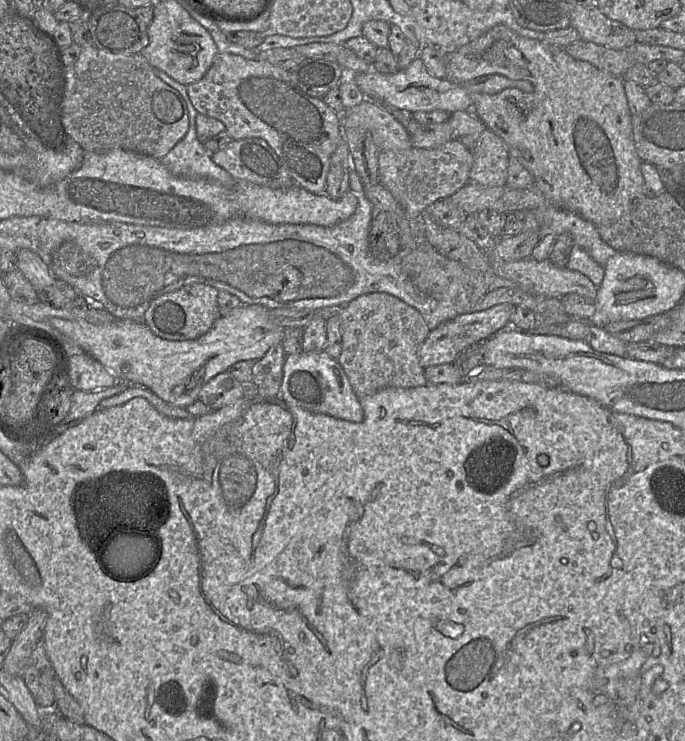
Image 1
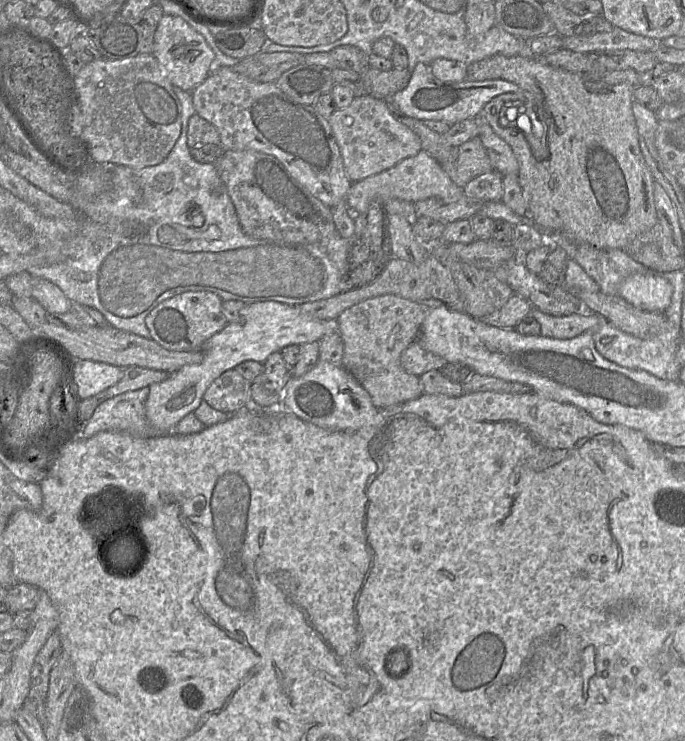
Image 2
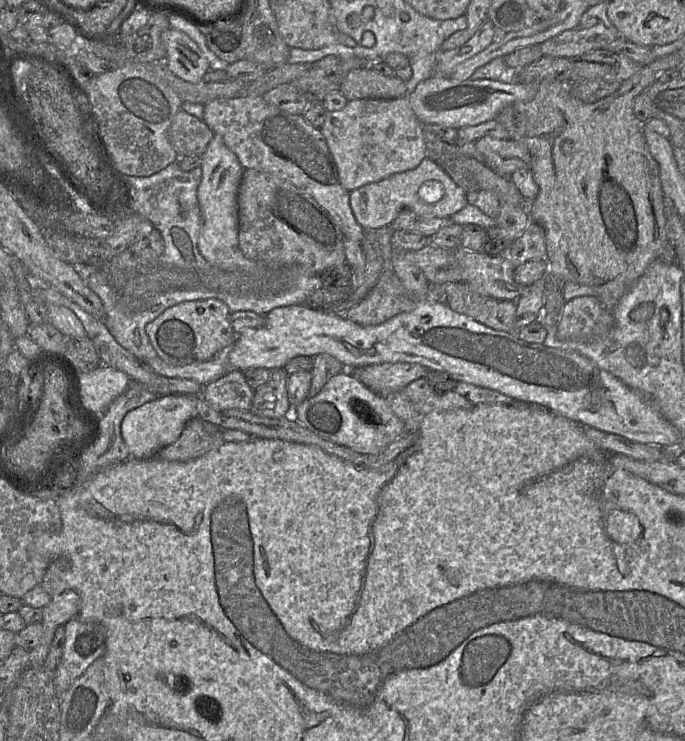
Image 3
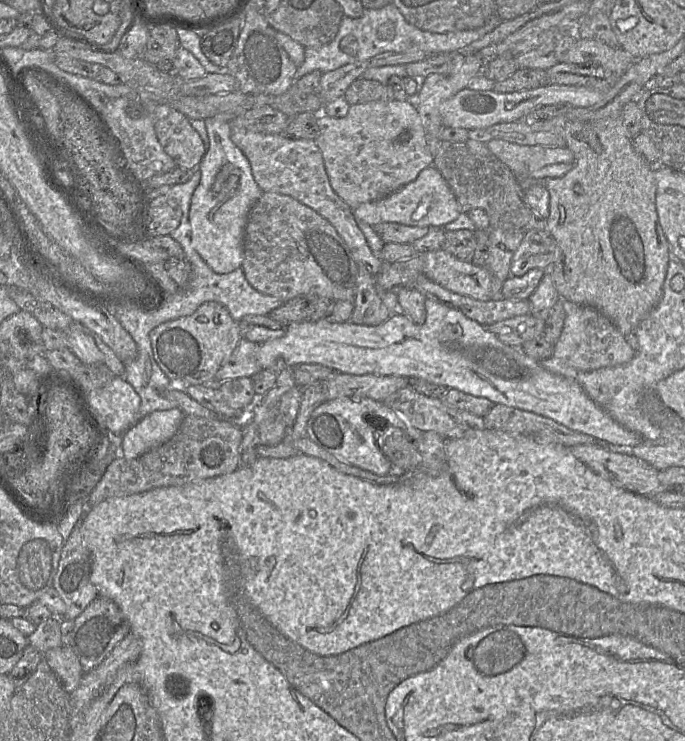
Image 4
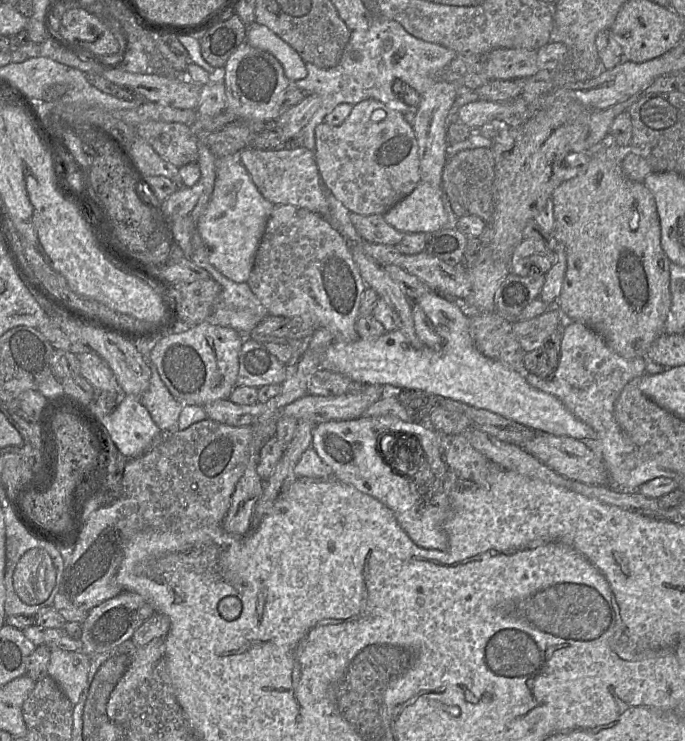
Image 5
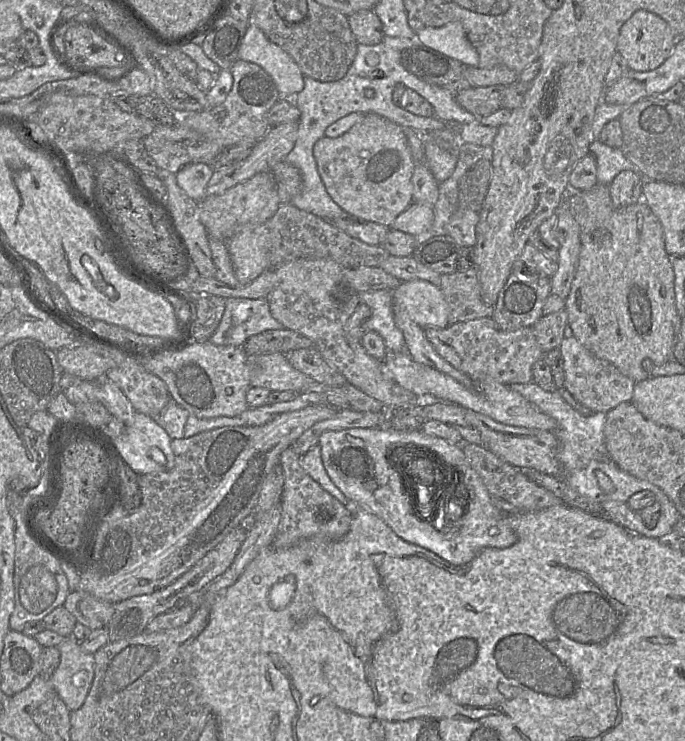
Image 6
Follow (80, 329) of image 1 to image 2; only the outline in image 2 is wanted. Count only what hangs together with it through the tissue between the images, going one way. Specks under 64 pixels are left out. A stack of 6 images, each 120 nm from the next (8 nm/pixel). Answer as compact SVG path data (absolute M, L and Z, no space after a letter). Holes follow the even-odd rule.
M256 302L246 305L240 311L240 317L237 321L227 323L223 330L214 334L202 345L200 348L204 355L202 362L185 365L173 373L169 373L166 380L149 386L150 393L145 402L145 415L150 427L158 433L158 436L172 433L172 428L184 416L194 412L199 407L205 391L225 371L235 369L237 365L245 361L264 363L270 354L281 352L286 346L301 346L305 343L320 341L326 334L334 330L337 330L336 323L313 319L293 305L278 302Z

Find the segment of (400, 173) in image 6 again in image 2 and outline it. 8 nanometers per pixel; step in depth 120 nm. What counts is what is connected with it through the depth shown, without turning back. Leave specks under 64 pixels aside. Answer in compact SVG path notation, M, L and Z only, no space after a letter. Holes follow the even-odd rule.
M356 96L348 107L335 110L328 122L351 183L377 175L422 150L418 136L399 121L388 100Z

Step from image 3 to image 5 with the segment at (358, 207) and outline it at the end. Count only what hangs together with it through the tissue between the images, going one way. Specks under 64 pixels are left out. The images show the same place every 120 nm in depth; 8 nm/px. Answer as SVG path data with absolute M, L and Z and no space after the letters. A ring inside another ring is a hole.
M420 181L416 188L387 213L385 221L403 233L433 233L447 222L442 187Z

